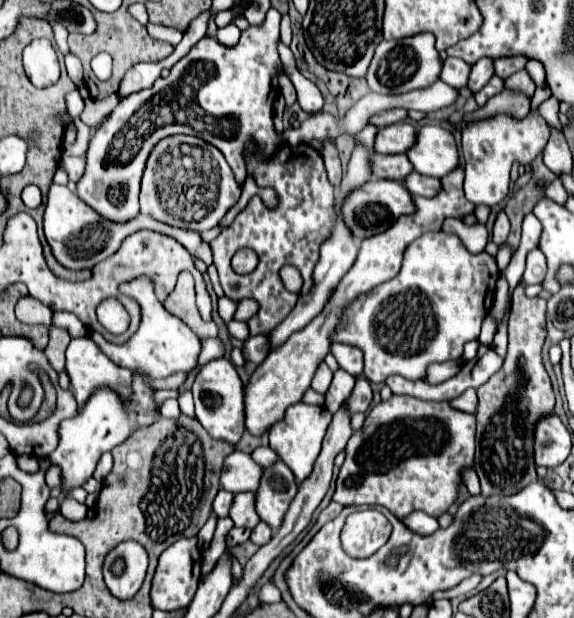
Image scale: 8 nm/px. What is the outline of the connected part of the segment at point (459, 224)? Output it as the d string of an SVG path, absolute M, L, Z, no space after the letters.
M445 219L443 231L455 233L471 253L481 253L485 249L485 245L487 245L485 235L487 235L487 241L489 241L489 231L485 233L485 225L481 225L481 223L465 225L461 219Z

